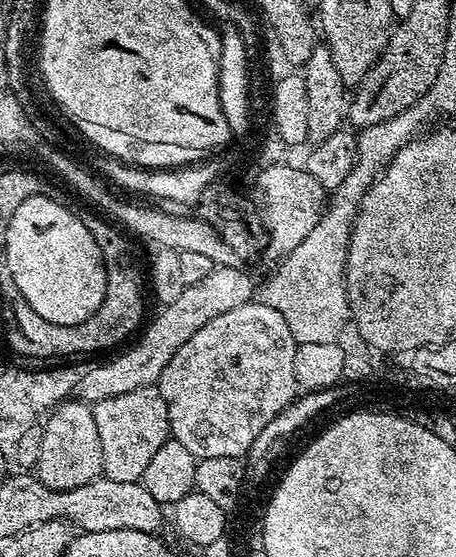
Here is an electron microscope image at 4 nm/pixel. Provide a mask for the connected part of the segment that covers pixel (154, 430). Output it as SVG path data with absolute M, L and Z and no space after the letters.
M157 386L132 389L132 393L120 393L116 397L104 397L104 401L93 404L96 417L96 429L100 432L100 451L102 453L102 475L112 481L125 483L139 482L148 469L148 461L158 452L160 445L164 445L170 434L170 417L168 405L159 393Z

